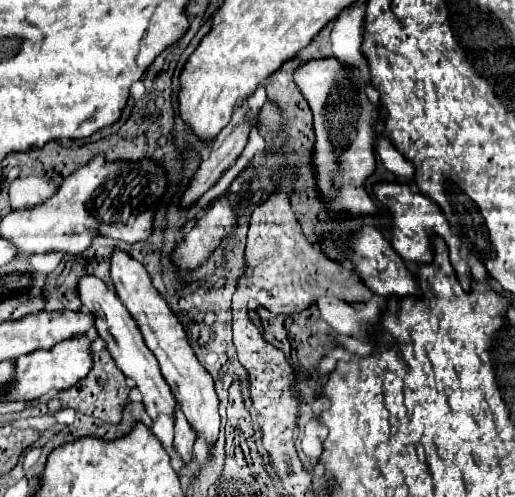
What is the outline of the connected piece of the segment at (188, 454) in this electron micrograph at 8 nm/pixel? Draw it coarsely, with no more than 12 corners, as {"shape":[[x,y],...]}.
{"shape":[[176,407],[174,447],[184,463],[192,459],[196,431]]}

